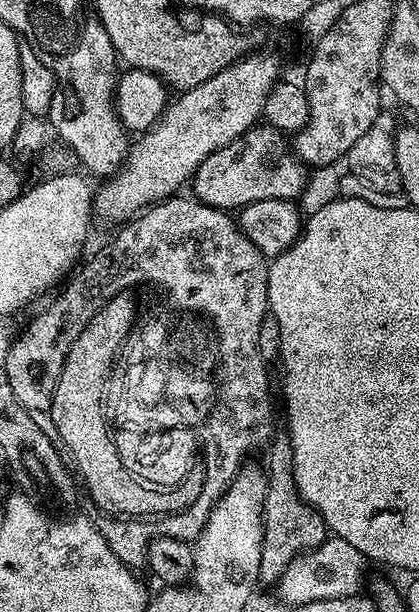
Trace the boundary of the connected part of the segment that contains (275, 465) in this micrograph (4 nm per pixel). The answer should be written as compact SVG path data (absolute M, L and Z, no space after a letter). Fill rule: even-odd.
M274 434L267 447L268 453L267 493L263 497L263 557L259 557L259 580L262 584L273 585L283 577L293 559L325 543L327 528L320 513L305 502L299 493L288 434Z

